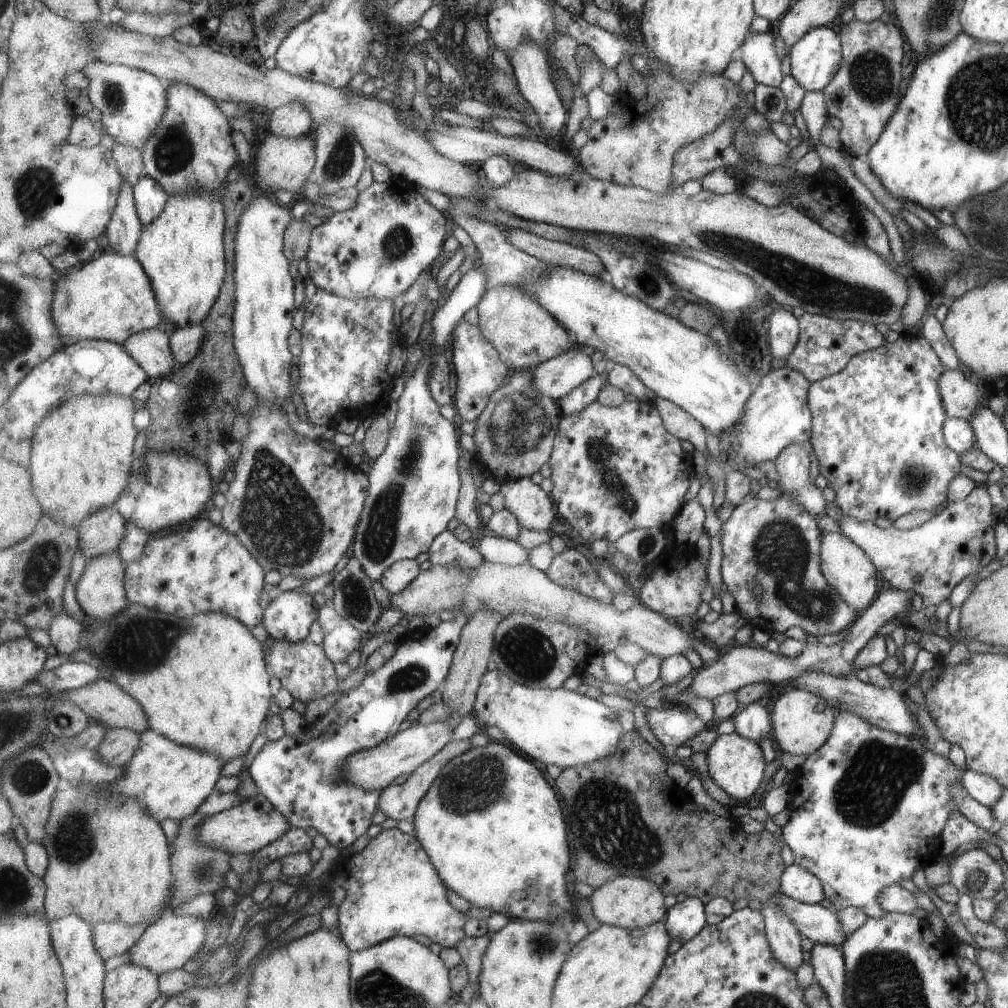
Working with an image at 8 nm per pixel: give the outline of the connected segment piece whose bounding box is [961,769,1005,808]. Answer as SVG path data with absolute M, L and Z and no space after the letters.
M966 769L961 783L969 796L979 804L989 808L1003 792L1002 787L994 778Z

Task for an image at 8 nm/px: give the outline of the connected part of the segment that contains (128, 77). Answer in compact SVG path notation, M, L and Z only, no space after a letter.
M99 60L87 65L81 72L89 80L89 98L101 112L104 130L117 143L132 146L142 152L163 120L167 110L167 89L172 82L149 71Z

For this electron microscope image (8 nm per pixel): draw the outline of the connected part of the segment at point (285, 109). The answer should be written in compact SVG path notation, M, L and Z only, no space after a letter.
M296 102L287 103L273 110L270 118L271 134L282 137L309 136L315 127L311 111Z

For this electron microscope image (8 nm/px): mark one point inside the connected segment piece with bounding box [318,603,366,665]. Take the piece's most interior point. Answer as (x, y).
(341, 639)

